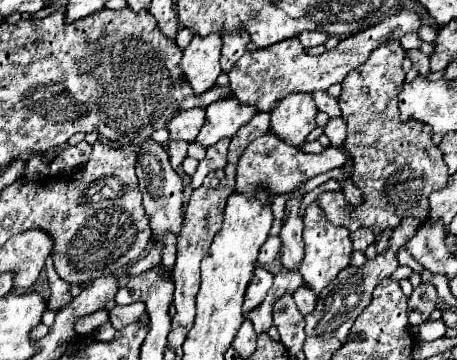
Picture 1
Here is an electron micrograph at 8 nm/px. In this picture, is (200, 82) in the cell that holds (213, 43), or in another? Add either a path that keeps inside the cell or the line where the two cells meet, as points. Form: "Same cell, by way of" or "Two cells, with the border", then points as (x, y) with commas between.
Same cell, by way of (200, 78)

